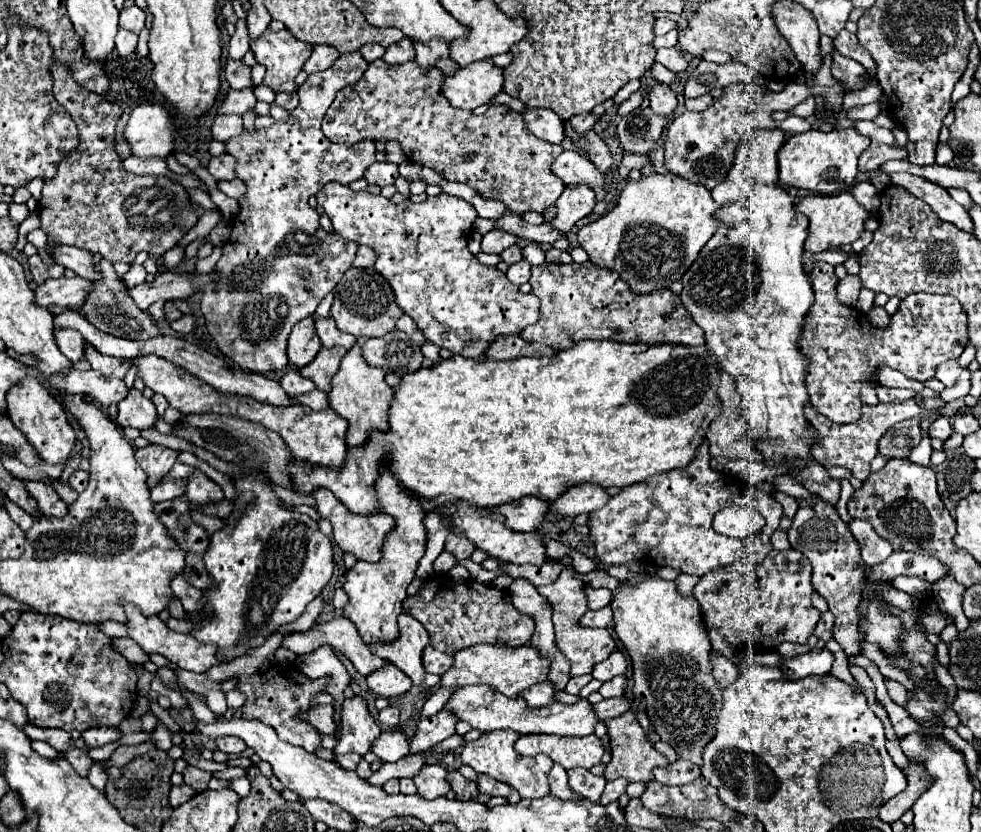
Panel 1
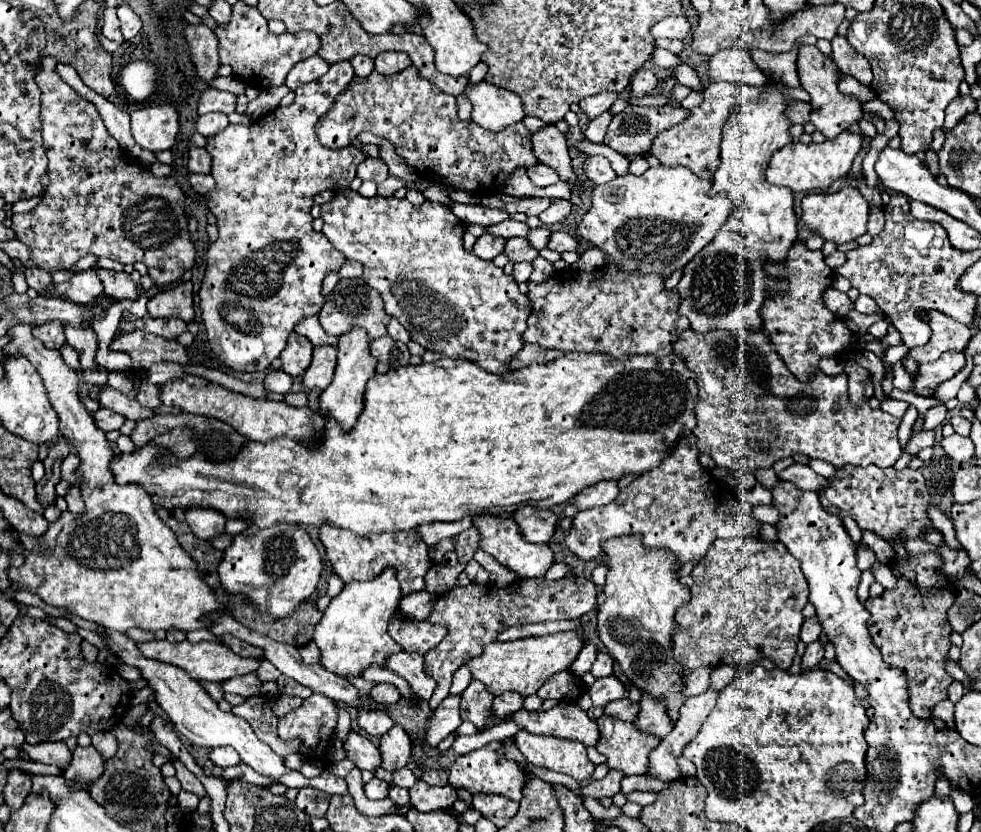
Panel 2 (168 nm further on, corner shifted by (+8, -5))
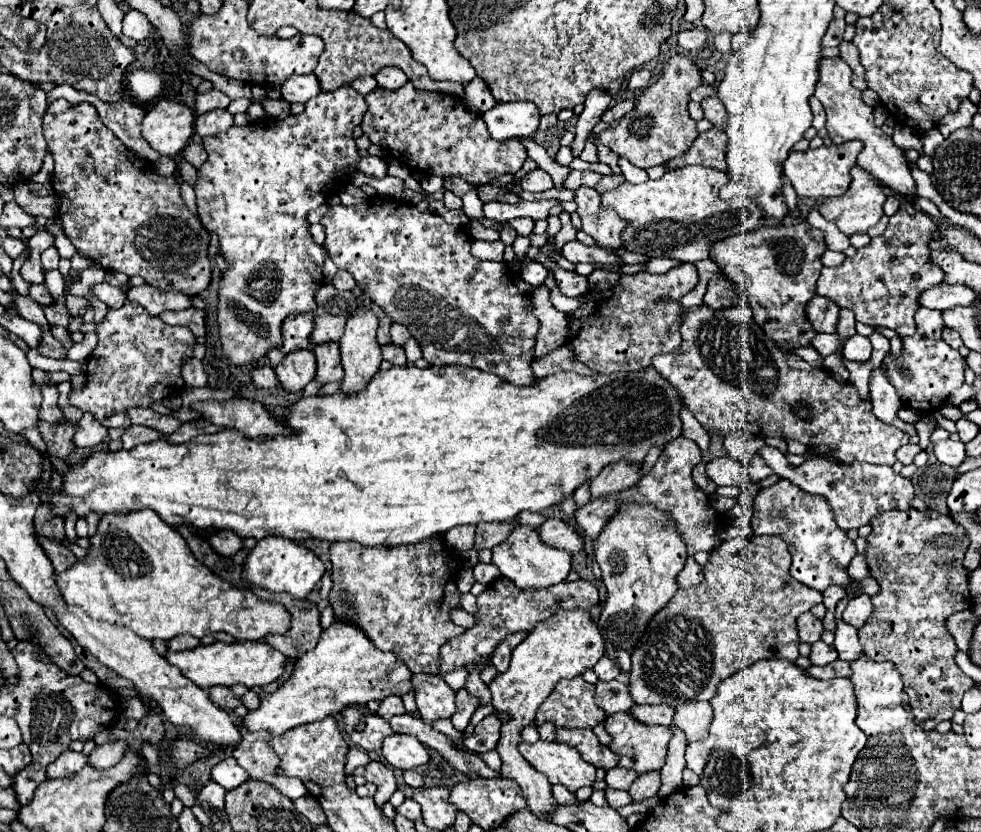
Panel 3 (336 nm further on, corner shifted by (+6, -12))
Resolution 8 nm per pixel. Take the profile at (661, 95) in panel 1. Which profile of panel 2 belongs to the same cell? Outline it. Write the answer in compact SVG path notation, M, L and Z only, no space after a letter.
M640 69L632 81L630 81L630 91L632 91L632 97L636 99L642 99L646 95L652 95L656 91L656 85L658 85L658 79L652 71L648 69Z

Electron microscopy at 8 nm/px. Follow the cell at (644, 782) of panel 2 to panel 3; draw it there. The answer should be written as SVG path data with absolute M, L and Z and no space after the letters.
M608 788L608 790L606 790L606 802L608 802L610 808L618 810L618 808L630 804L632 800L630 800L628 792L624 792L624 790L610 790L610 788Z

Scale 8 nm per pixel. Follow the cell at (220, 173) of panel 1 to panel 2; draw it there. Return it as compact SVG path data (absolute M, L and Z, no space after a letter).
M190 147L190 159L188 159L188 169L190 173L202 173L208 175L212 169L212 157L204 147Z

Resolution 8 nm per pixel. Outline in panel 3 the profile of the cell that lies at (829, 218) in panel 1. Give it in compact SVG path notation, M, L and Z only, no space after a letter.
M854 166L852 168L852 188L848 188L848 192L840 198L824 200L818 210L826 220L834 222L840 228L840 232L850 236L850 234L856 234L856 232L866 232L868 228L878 224L878 220L884 216L884 210L882 210L884 200L886 200L886 194L884 194L882 184L870 172L866 172L864 168Z

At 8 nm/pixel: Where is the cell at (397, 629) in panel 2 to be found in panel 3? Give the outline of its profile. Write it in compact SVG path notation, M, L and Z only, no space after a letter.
M432 536L424 542L418 542L418 544L404 544L404 546L396 546L396 548L368 548L368 546L362 546L362 544L356 544L356 542L336 542L330 546L330 560L332 560L332 590L330 590L330 596L328 596L328 602L330 602L330 608L334 610L334 618L340 620L340 622L350 622L350 624L356 624L370 640L372 644L382 650L382 652L394 652L408 668L412 674L438 674L440 672L440 648L442 644L446 644L452 636L460 636L464 632L464 628L456 626L452 620L450 620L450 612L454 608L460 608L460 590L456 586L456 572L448 566L448 558L452 558L452 550L448 548L444 536Z

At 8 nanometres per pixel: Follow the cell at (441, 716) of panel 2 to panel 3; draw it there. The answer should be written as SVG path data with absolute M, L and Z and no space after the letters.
M460 688L460 690L456 692L458 712L456 712L456 716L452 716L452 724L454 724L456 730L462 732L462 730L468 726L468 722L470 722L472 714L476 712L478 704L480 704L480 700L476 700L476 696L470 696L464 688Z

